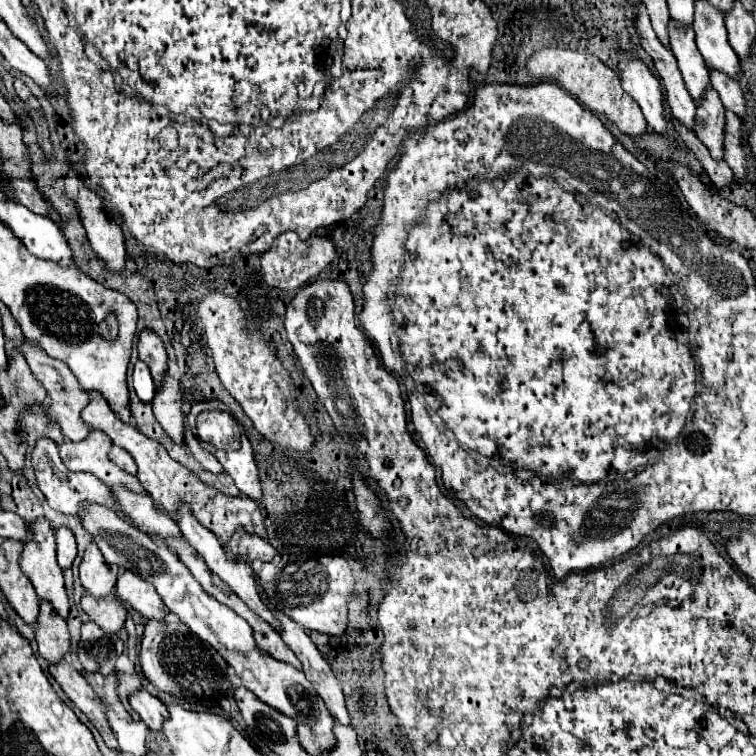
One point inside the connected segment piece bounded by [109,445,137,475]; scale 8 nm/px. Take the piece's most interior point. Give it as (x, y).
(120, 457)

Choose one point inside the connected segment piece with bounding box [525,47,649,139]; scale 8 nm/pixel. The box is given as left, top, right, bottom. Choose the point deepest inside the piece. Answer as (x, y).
(591, 82)

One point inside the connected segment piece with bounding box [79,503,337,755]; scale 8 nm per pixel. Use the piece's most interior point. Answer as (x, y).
(278, 684)

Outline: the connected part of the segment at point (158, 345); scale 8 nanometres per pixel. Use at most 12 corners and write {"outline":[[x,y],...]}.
{"outline":[[141,331],[139,359],[149,365],[155,387],[167,373],[167,353],[153,331]]}

